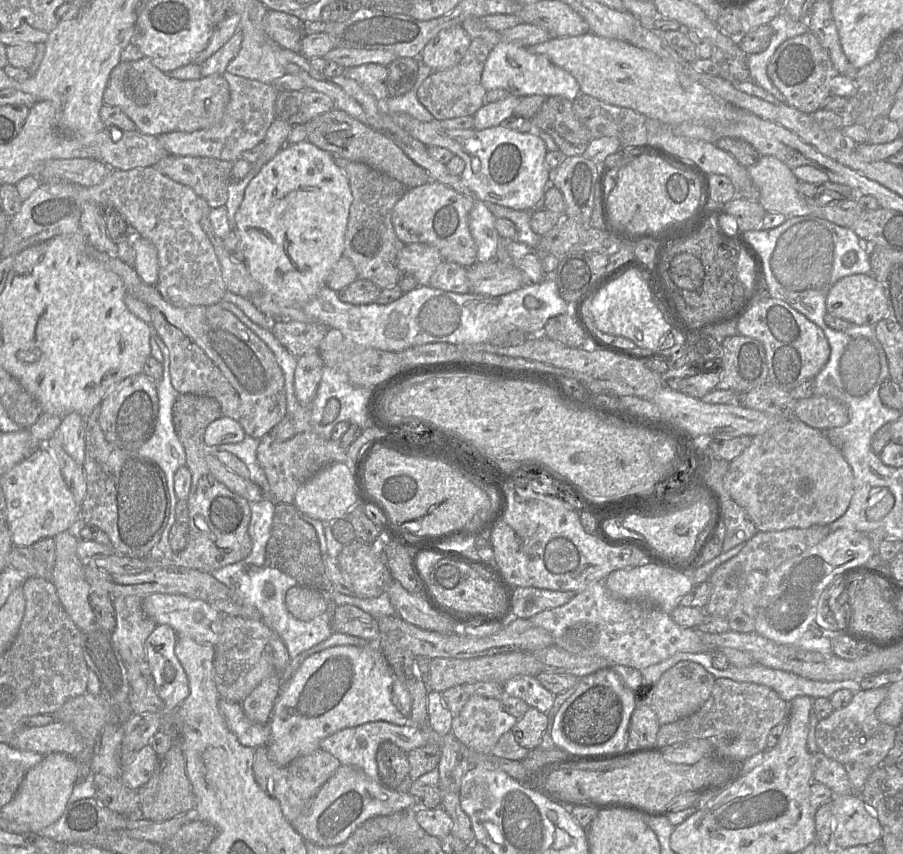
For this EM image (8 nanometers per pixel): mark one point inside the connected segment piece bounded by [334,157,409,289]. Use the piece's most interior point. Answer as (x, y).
(370, 242)

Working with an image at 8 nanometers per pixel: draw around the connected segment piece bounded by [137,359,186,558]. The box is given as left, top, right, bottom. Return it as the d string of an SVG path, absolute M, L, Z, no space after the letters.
M163 359L163 378L161 381L159 381L157 384L157 395L158 395L158 420L155 427L155 431L151 438L145 442L141 448L137 451L138 454L142 457L145 457L147 459L150 459L158 464L158 466L161 468L161 470L165 474L168 493L170 497L170 507L169 507L169 518L167 521L167 525L162 533L162 536L160 538L160 541L157 543L157 545L153 548L150 555L148 557L150 558L162 558L164 556L167 556L171 554L171 547L170 547L170 541L169 541L169 535L172 526L175 524L175 510L177 506L177 496L174 490L174 476L177 470L186 465L186 455L184 447L179 440L173 424L173 404L178 397L179 393L174 389L172 383L171 383L171 377L170 377L170 359Z

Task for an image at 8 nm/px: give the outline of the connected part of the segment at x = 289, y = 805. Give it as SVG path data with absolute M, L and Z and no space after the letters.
M263 745L255 749L253 772L258 785L279 802L284 817L292 824L309 810L319 789L334 775L340 765L337 758L320 748L295 758L286 766L279 766L268 758L267 745Z

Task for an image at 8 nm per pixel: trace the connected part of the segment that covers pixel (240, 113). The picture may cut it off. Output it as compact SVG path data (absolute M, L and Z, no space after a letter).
M223 73L229 84L230 99L222 119L211 128L193 132L172 131L158 135L160 144L165 150L176 156L212 157L226 161L236 161L242 152L262 142L274 121L275 102L279 94L271 83L263 83L232 74Z

